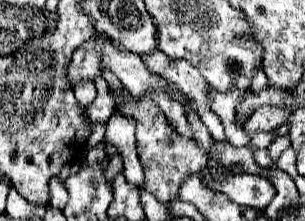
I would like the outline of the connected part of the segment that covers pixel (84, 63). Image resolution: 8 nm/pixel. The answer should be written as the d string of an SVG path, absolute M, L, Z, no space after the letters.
M88 41L84 43L80 49L74 51L72 61L68 65L68 81L72 87L76 87L82 81L92 81L100 75L100 59L98 59L100 47L96 47L96 43Z

